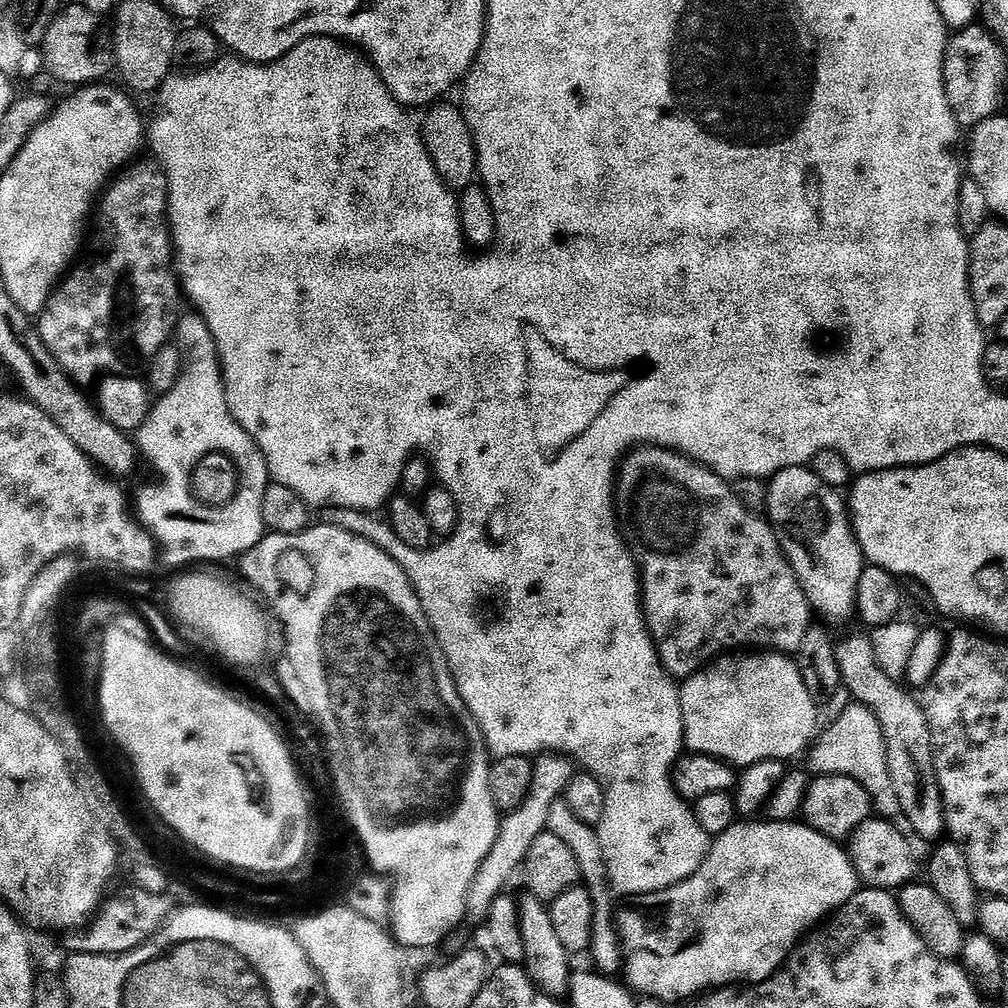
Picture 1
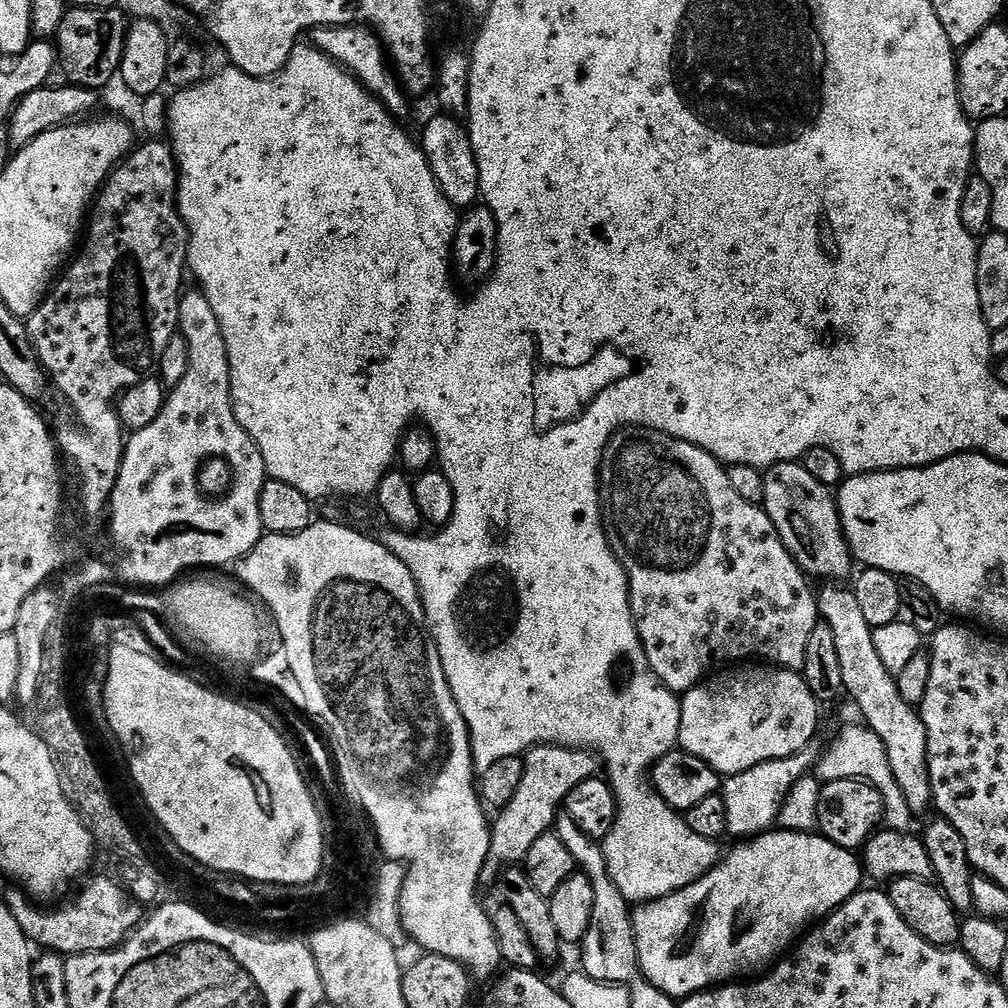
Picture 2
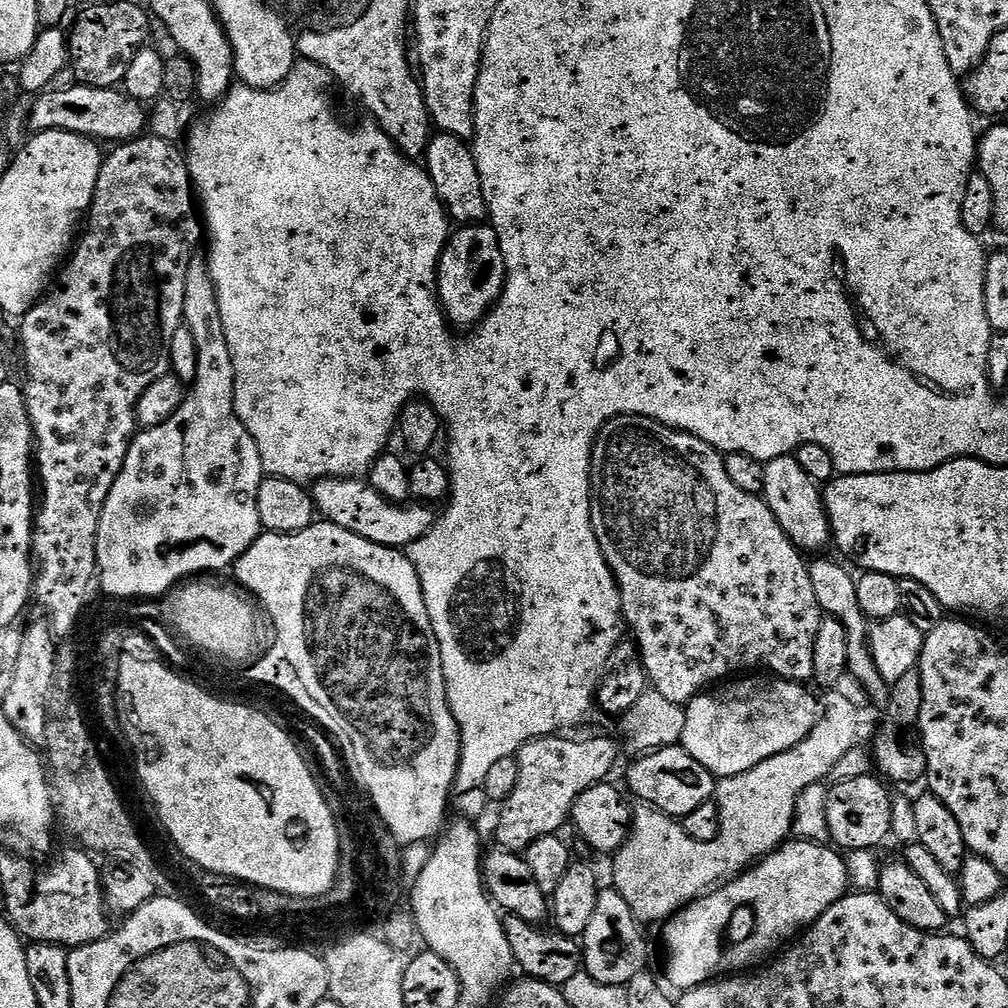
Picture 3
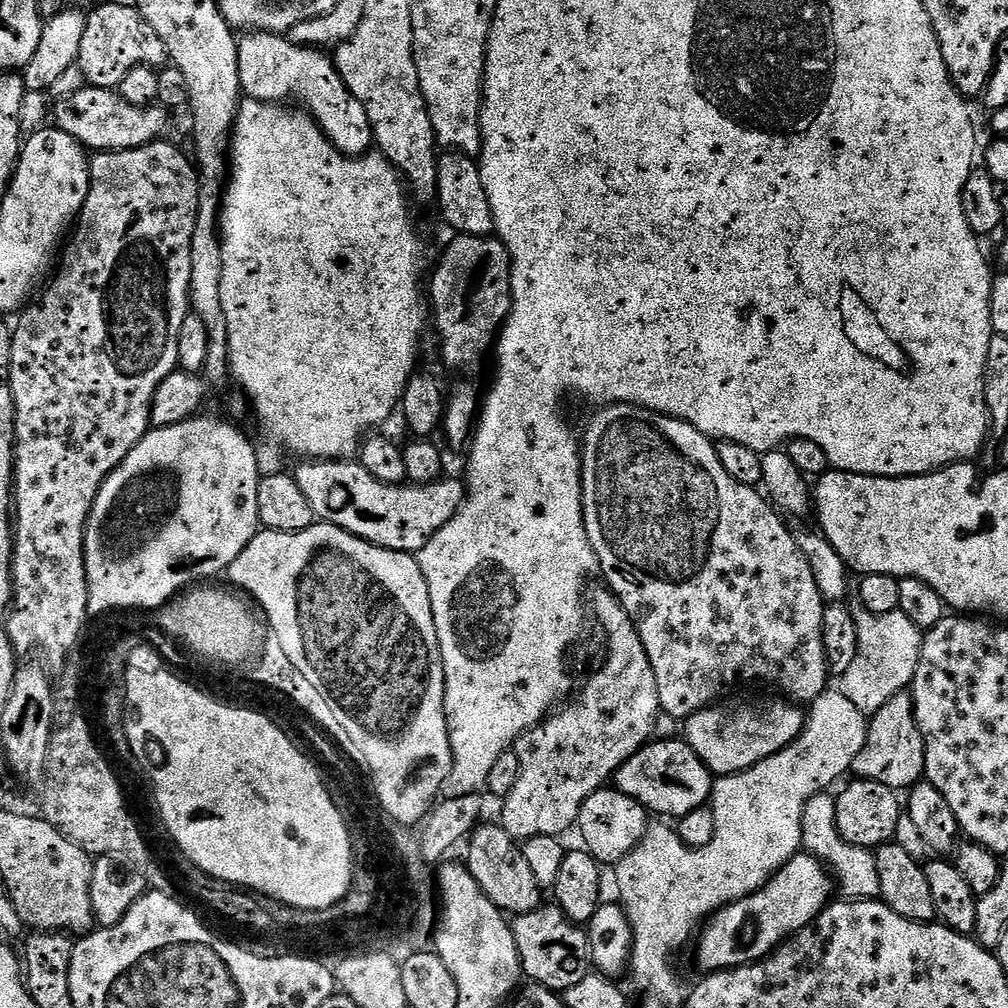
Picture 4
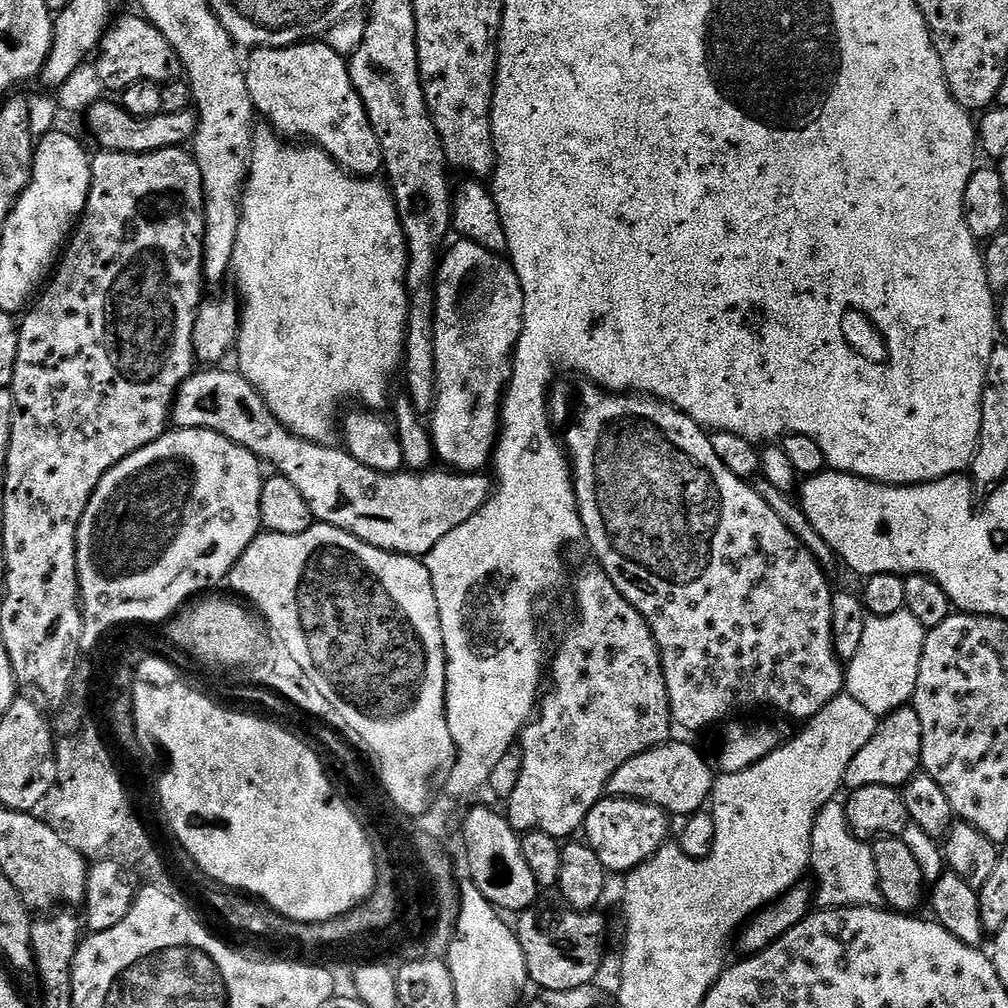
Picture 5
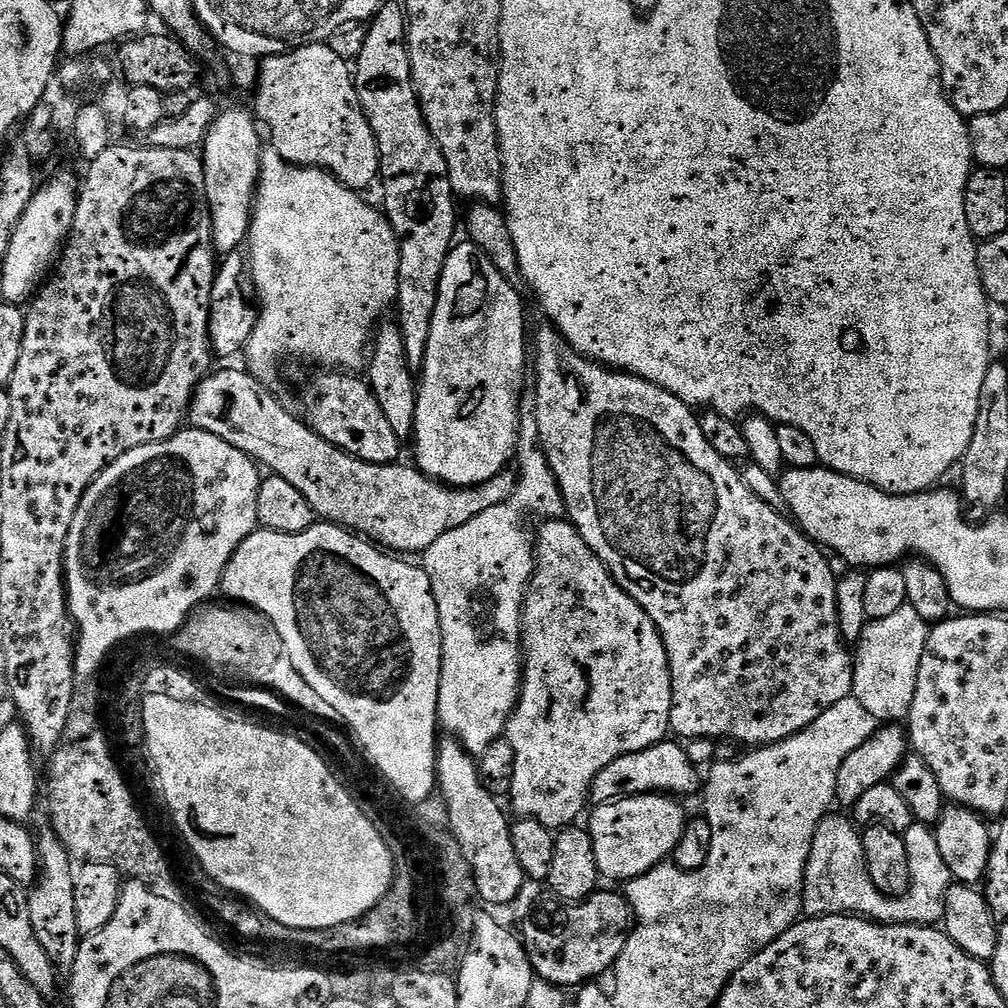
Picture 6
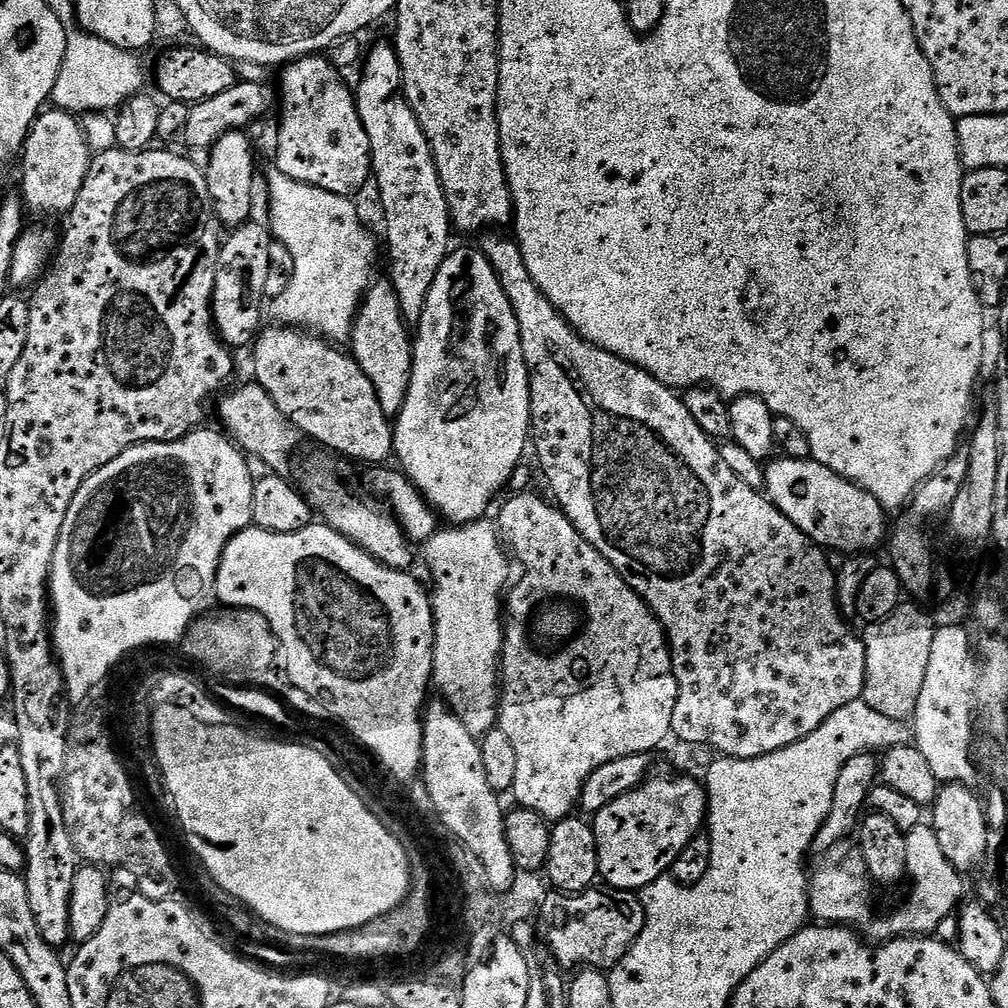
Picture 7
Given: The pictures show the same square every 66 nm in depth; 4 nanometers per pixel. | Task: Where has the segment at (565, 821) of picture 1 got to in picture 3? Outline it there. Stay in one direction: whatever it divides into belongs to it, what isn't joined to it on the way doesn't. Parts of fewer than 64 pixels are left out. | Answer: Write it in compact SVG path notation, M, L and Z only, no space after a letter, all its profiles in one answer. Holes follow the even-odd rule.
M608 886L601 889L593 917L580 937L582 949L582 966L596 982L603 985L627 987L644 970L648 960L648 948L642 936L641 923L637 920L619 891Z

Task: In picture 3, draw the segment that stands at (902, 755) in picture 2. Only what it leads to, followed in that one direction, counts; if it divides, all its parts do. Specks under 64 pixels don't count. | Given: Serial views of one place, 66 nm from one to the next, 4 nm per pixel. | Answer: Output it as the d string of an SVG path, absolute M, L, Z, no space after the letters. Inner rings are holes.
M816 560L809 563L810 582L814 586L814 598L818 598L818 606L821 613L838 618L842 626L846 626L846 642L850 642L850 654L848 655L848 676L856 679L864 687L864 692L874 703L883 705L888 698L889 681L882 678L878 666L872 657L872 651L868 645L868 630L870 621L865 616L862 606L858 606L857 577L851 576L836 560Z

